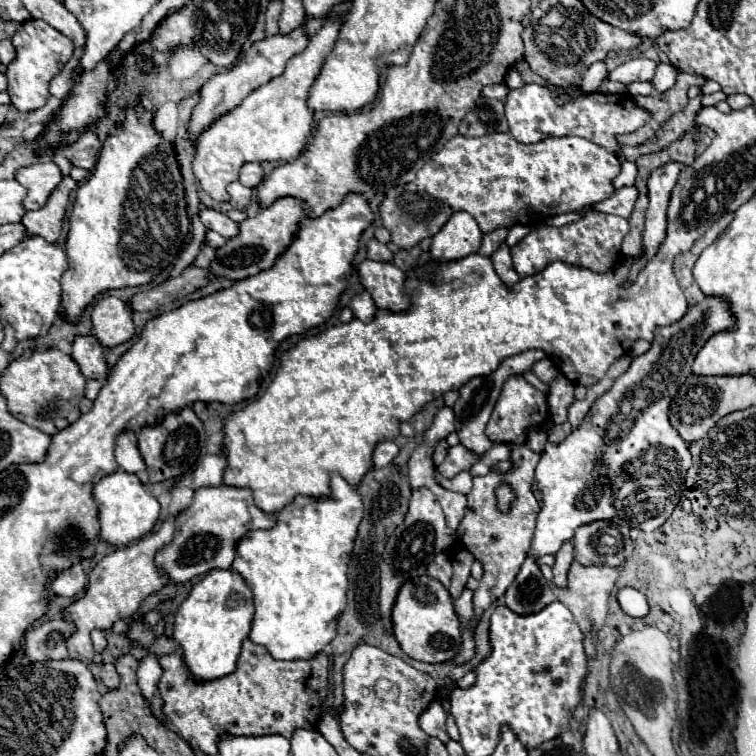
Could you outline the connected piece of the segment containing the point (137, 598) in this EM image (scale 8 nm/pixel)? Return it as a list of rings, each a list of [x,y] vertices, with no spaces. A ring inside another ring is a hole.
[[[174,517],[164,521],[164,525],[156,533],[112,551],[92,569],[92,573],[88,577],[86,595],[76,599],[74,603],[70,603],[66,609],[62,609],[62,619],[72,621],[76,627],[72,637],[68,637],[70,659],[80,659],[80,661],[92,659],[94,649],[92,649],[90,631],[92,629],[110,629],[114,621],[118,621],[122,617],[132,617],[138,611],[140,603],[150,593],[156,593],[166,585],[166,577],[162,573],[158,573],[158,569],[154,565],[154,555],[156,555],[158,547],[164,547],[166,543],[170,543],[172,537],[174,537]]]

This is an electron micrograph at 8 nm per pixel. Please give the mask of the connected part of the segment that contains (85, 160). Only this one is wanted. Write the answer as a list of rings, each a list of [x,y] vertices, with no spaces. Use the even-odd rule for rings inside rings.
[[[86,133],[78,141],[74,141],[72,145],[62,147],[62,155],[74,167],[90,171],[94,167],[94,163],[96,163],[96,157],[98,157],[98,139],[96,139],[96,133]]]

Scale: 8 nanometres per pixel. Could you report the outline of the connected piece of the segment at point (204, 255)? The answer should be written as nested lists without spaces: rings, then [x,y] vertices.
[[[202,245],[201,247],[202,249],[200,249],[191,266],[208,268],[210,263],[214,260],[214,257],[216,257],[216,249],[207,245]]]

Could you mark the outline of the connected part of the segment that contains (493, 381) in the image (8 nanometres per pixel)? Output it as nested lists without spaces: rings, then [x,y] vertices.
[[[528,349],[528,351],[520,353],[520,355],[514,355],[514,357],[504,359],[504,361],[500,363],[500,367],[498,367],[494,373],[490,373],[490,375],[486,375],[486,377],[474,377],[474,379],[470,379],[466,385],[460,387],[460,399],[458,399],[456,405],[454,405],[454,413],[456,413],[456,433],[458,433],[458,437],[460,437],[460,443],[462,443],[468,451],[472,451],[474,455],[480,457],[480,455],[484,455],[484,453],[492,447],[492,441],[486,437],[484,429],[486,429],[486,423],[488,423],[490,413],[492,413],[492,409],[494,409],[494,403],[496,403],[496,399],[498,399],[498,395],[500,395],[500,387],[504,385],[504,381],[506,381],[510,375],[518,375],[518,373],[528,371],[536,361],[540,361],[540,359],[544,359],[544,357],[546,357],[544,351],[540,351],[540,349]]]

